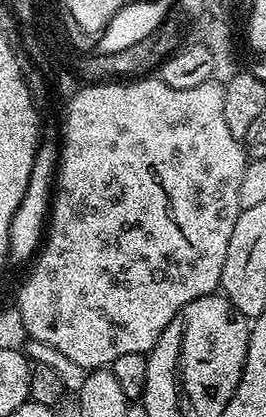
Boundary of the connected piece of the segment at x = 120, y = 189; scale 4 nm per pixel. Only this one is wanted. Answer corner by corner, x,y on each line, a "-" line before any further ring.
143,76
138,80
112,80
102,84
83,84
73,98
66,103
67,119
61,123
61,149
59,151
57,185
50,203
49,229
45,241
34,259
31,271
19,290
17,309
25,320
28,339
50,344
57,352
69,356
73,364
81,364
85,371
110,367
117,356
147,354
157,340
169,328
173,316
193,300
220,289
221,272
225,268
225,252
229,252
229,236
233,236
233,224
237,224
240,212
239,193
241,176
249,155
240,139
229,132
225,124
225,85
212,80
197,84
197,88
169,88
157,76

